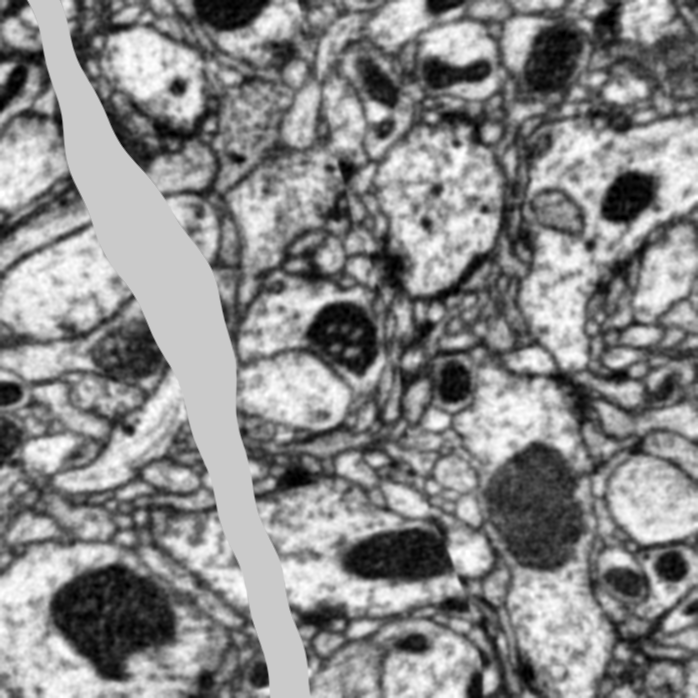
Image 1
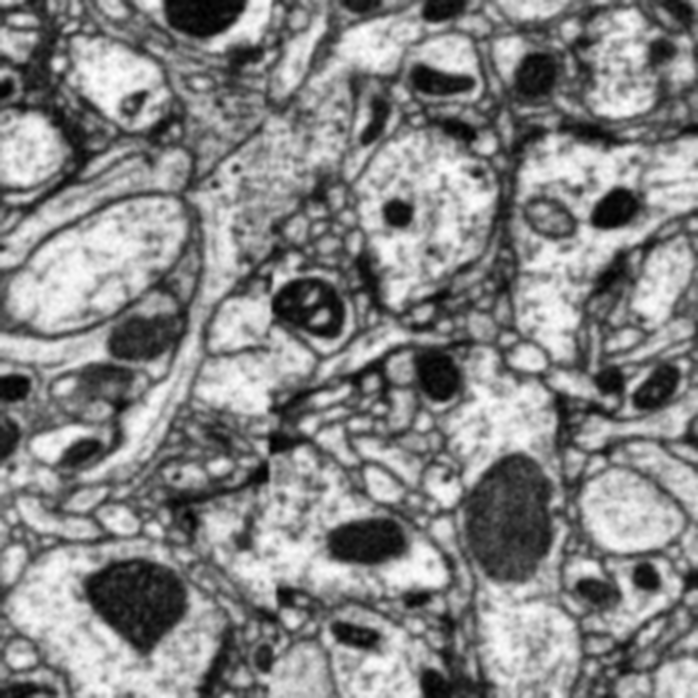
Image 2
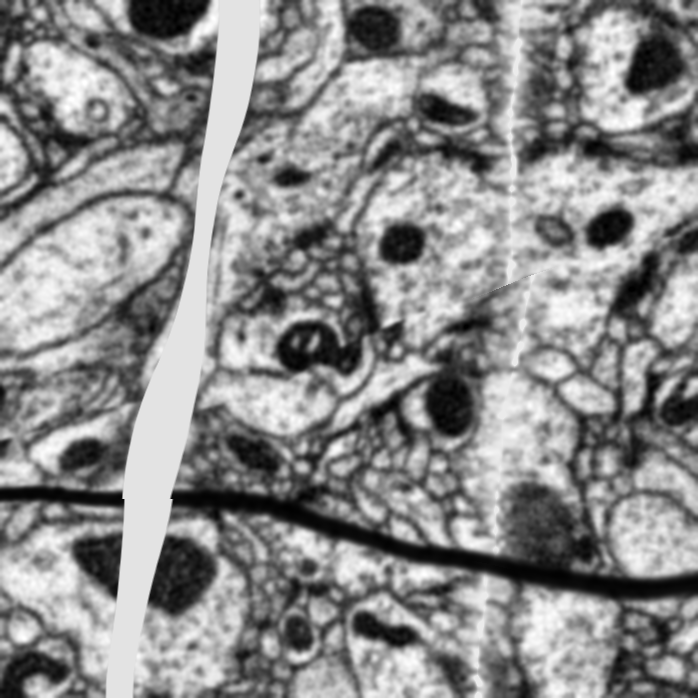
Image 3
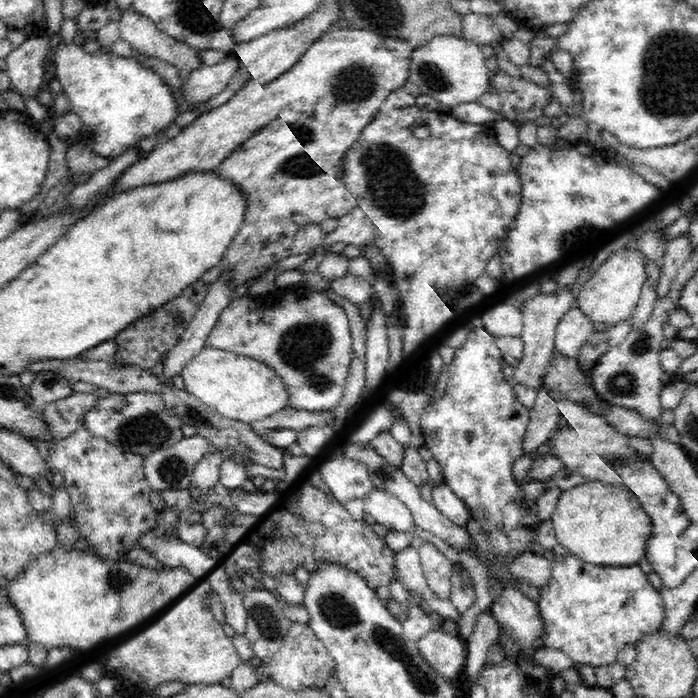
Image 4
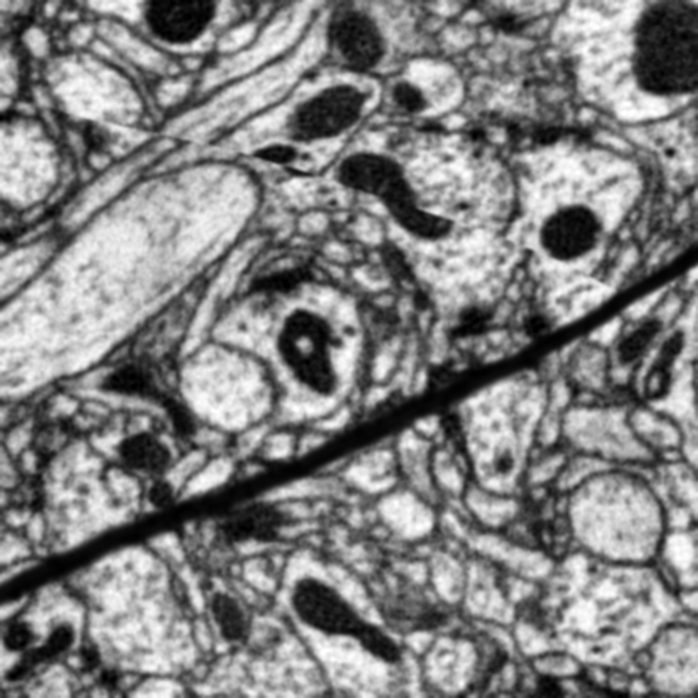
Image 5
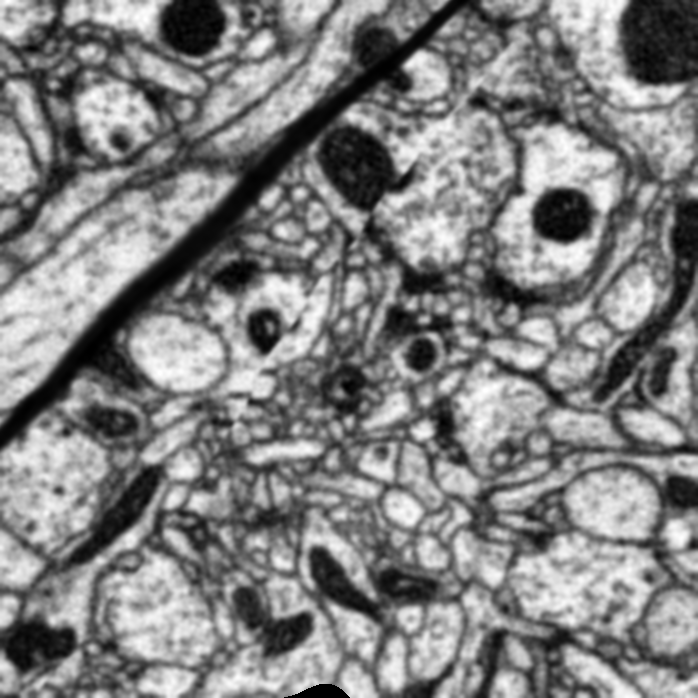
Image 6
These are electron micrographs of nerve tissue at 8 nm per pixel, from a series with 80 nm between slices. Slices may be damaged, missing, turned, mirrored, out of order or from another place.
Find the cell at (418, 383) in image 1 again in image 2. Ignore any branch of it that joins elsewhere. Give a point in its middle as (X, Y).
(404, 403)

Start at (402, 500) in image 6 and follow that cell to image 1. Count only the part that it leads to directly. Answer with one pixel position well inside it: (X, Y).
(403, 499)

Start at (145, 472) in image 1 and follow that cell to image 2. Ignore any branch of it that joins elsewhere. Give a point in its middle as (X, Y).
(177, 473)

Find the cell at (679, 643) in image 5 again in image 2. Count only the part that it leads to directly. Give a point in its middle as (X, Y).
(685, 688)

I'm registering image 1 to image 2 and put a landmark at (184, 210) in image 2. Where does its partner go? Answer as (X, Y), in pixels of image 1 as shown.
(223, 204)

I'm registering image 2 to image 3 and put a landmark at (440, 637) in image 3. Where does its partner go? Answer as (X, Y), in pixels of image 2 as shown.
(409, 636)

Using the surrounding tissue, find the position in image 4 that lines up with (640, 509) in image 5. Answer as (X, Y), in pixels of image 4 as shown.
(622, 515)

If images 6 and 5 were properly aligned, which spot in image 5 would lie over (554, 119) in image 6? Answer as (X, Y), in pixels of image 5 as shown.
(557, 137)

